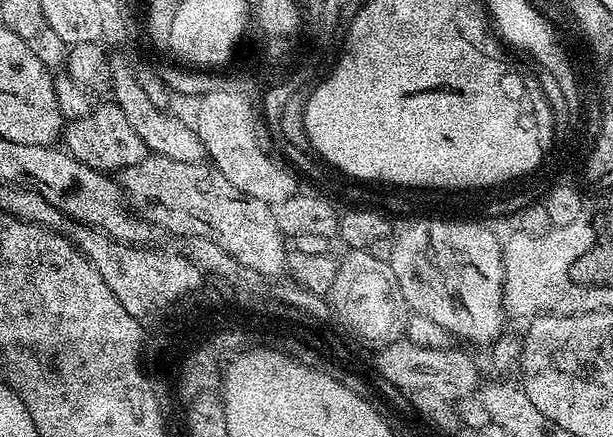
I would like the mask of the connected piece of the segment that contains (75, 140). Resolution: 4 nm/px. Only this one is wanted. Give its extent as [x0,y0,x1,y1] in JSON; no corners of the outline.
[61,102,149,174]

